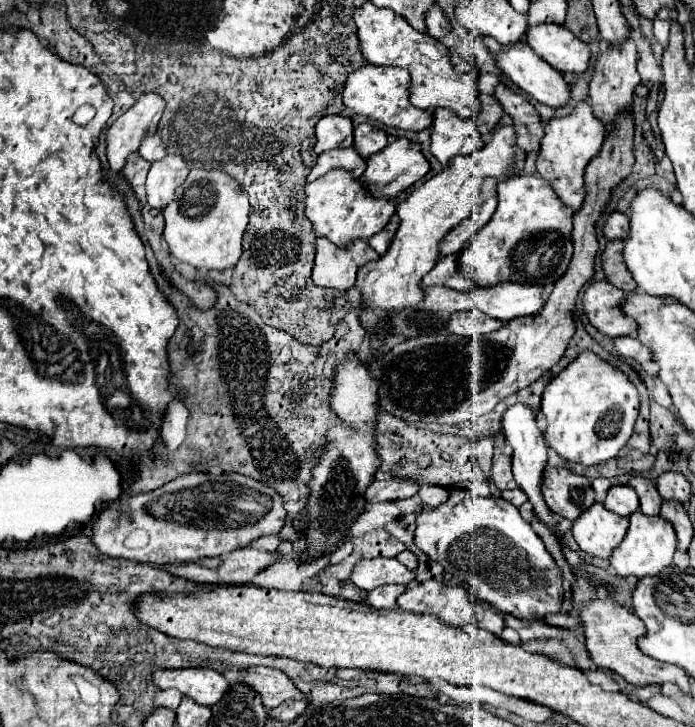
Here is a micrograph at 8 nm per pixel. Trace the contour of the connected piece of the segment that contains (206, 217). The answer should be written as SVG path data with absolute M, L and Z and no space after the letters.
M189 172L187 180L175 190L173 202L163 210L165 242L169 254L197 270L227 270L241 256L241 238L249 222L247 192L229 174Z

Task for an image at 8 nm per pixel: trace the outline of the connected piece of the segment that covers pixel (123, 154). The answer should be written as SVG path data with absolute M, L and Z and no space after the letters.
M147 92L135 106L131 106L121 118L117 118L107 130L107 160L109 172L119 174L127 162L127 156L139 150L139 144L163 114L165 102L161 96Z

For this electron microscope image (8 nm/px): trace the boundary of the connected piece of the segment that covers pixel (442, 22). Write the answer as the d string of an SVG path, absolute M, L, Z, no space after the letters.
M433 4L431 10L425 14L425 24L427 24L427 34L435 40L441 40L443 36L447 36L451 32L447 18L443 16L443 12L437 4Z

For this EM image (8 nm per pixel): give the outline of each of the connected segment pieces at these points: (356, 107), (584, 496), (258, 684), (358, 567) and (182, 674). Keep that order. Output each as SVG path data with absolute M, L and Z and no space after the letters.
M363 66L355 72L349 74L343 90L343 104L347 110L353 114L361 114L367 118L377 118L377 122L389 126L389 128L399 128L399 130L411 130L419 132L431 126L433 114L427 110L413 108L411 102L407 100L407 88L409 88L409 72L403 68L381 68L381 66Z
M545 466L541 494L551 512L575 520L595 502L595 492L585 476L573 474L563 466Z
M255 666L255 668L239 672L239 680L245 682L247 686L255 688L263 696L265 708L275 708L283 700L289 700L289 698L307 700L311 704L311 700L299 688L295 688L295 684L291 684L289 676L275 668Z
M371 558L361 560L355 564L351 582L361 590L375 590L383 584L409 584L415 578L411 570L407 570L399 560L395 558Z
M181 668L181 670L155 670L153 684L161 690L175 688L203 706L211 706L229 690L227 678L213 668Z

